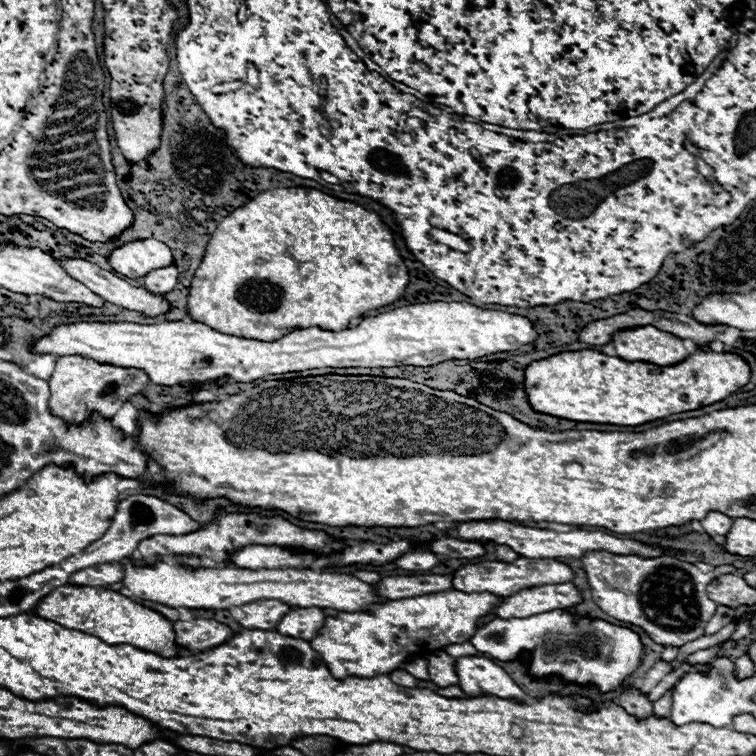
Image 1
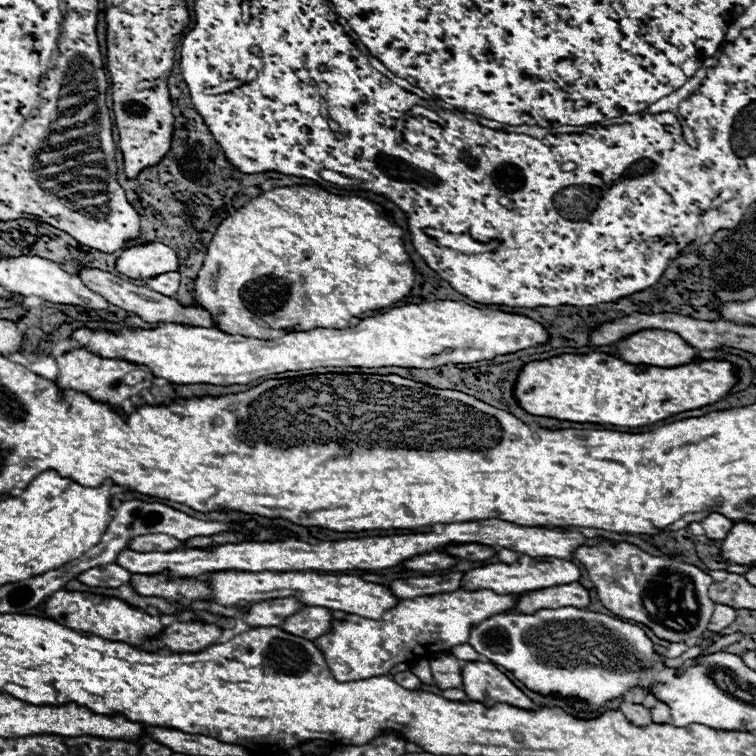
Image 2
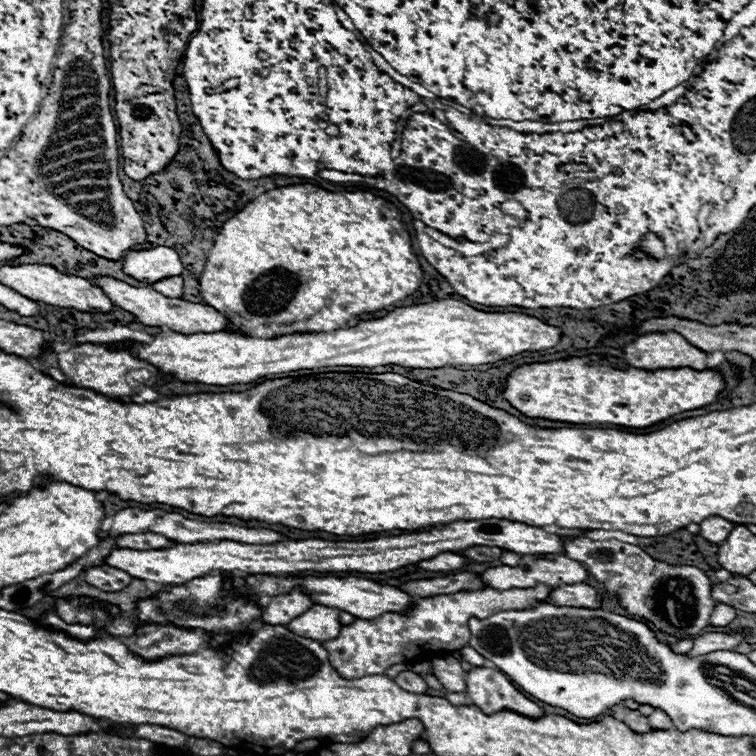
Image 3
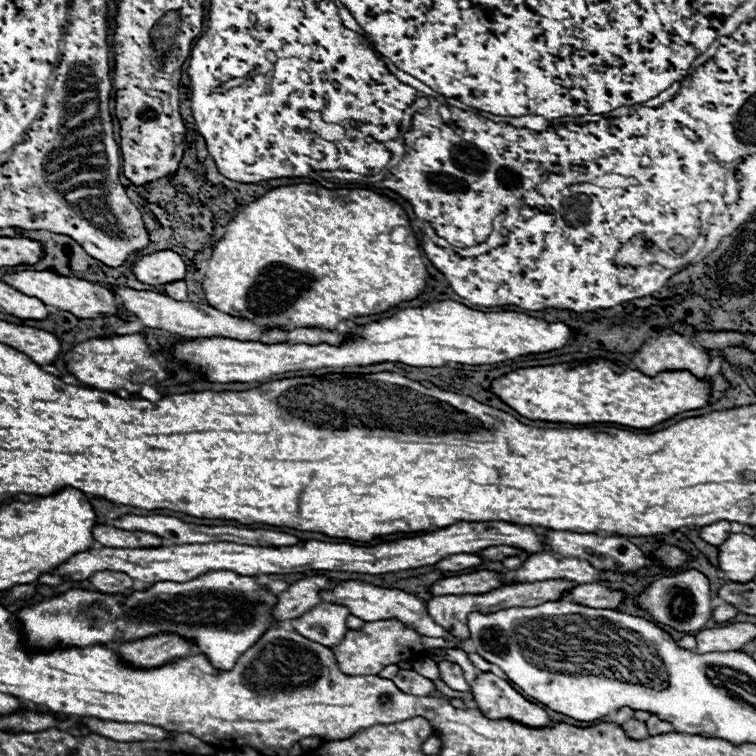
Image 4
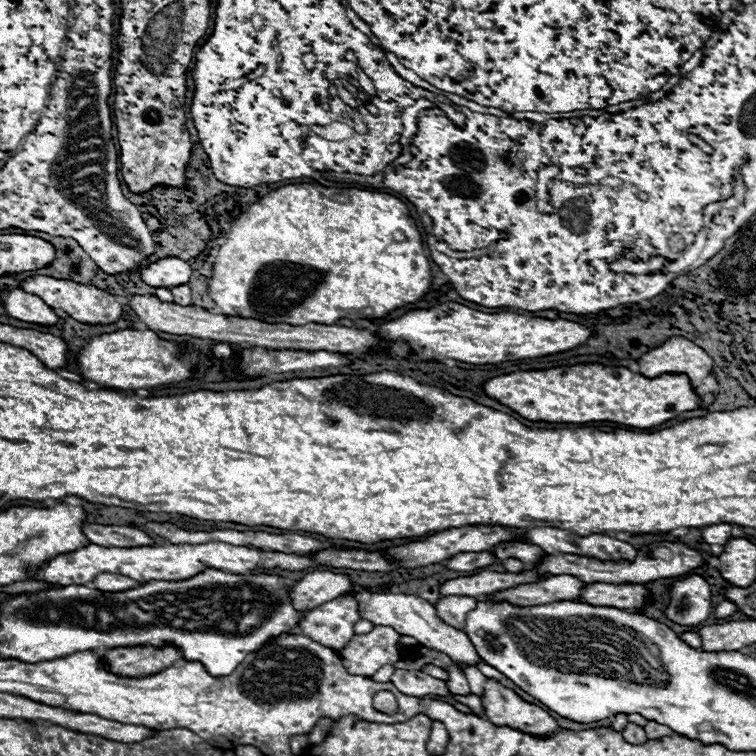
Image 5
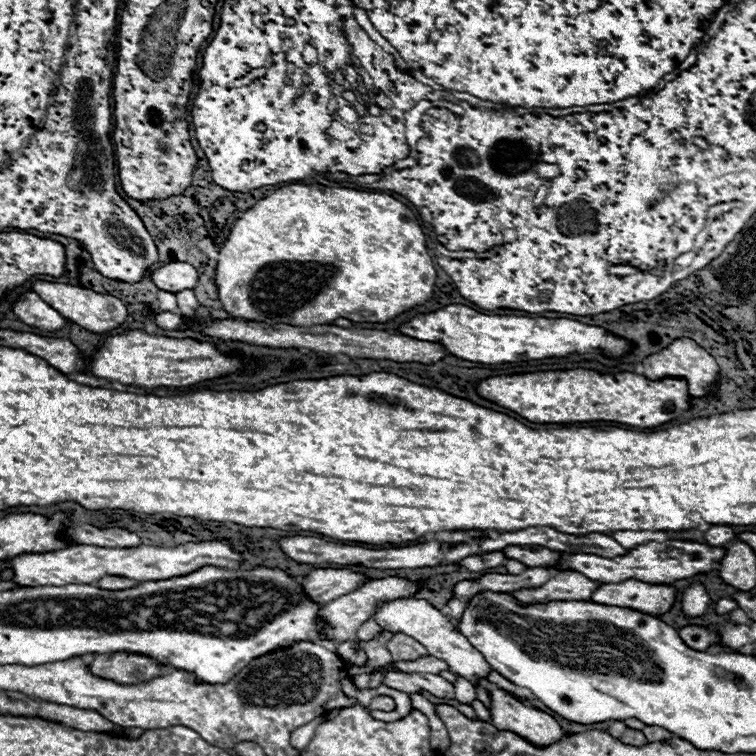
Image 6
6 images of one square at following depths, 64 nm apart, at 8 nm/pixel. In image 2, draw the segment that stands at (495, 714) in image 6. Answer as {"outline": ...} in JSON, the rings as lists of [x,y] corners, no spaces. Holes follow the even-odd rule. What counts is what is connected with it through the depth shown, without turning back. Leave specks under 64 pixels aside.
{"outline":[[[466,662],[462,666],[462,690],[476,702],[508,702],[518,708],[536,708],[536,704],[492,662]]]}

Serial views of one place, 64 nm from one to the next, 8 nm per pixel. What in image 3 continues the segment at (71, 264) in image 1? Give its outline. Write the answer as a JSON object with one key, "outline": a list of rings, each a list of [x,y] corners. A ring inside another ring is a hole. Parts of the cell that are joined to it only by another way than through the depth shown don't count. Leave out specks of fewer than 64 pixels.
{"outline":[[[94,276],[90,280],[94,286],[100,286],[102,292],[116,304],[120,306],[122,310],[128,310],[130,314],[134,314],[142,324],[146,326],[158,326],[158,328],[164,328],[168,326],[170,330],[180,330],[184,334],[196,334],[196,332],[234,332],[228,328],[228,322],[226,318],[216,312],[214,308],[208,308],[204,304],[192,304],[192,302],[184,302],[180,298],[168,298],[168,296],[162,296],[160,292],[152,290],[152,288],[136,288],[136,286],[130,286],[122,280],[116,280],[112,276]]]}

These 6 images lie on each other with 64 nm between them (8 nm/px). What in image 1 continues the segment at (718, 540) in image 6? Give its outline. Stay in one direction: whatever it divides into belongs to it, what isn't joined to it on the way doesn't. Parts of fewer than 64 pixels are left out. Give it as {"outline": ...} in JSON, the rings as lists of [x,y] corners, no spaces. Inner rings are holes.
{"outline":[[[710,510],[706,514],[706,518],[702,518],[700,522],[702,522],[704,532],[708,532],[710,536],[726,536],[732,526],[732,518],[722,512],[716,512],[716,510]]]}

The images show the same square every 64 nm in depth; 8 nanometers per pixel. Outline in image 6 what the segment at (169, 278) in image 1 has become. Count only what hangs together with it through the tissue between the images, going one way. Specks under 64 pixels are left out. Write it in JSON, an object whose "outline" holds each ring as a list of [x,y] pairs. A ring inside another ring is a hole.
{"outline":[[[180,290],[180,292],[176,292],[176,300],[178,300],[178,308],[180,308],[180,312],[182,314],[188,314],[188,316],[194,316],[196,314],[196,310],[200,308],[200,304],[198,304],[198,300],[196,300],[196,296],[194,296],[194,292],[192,290]]]}

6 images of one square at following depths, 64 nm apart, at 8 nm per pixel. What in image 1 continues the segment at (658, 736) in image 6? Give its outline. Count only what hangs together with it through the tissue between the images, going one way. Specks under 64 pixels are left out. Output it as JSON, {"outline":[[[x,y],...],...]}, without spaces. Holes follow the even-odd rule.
{"outline":[[[668,690],[660,700],[654,702],[654,714],[658,718],[668,718],[670,716],[670,706],[672,706],[672,690]]]}

